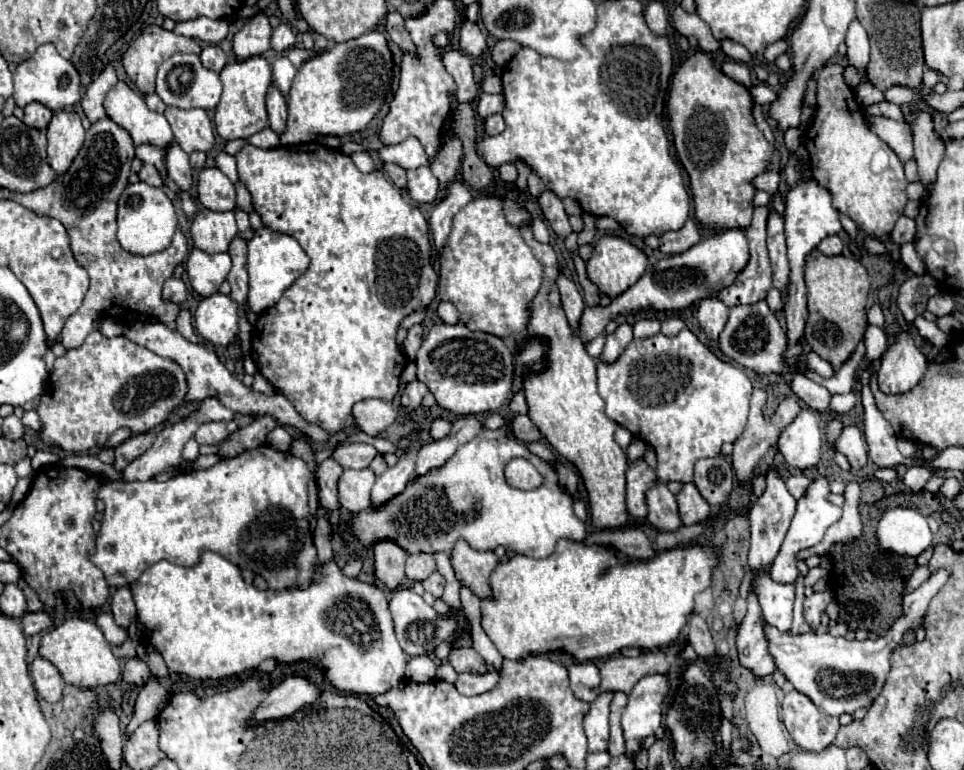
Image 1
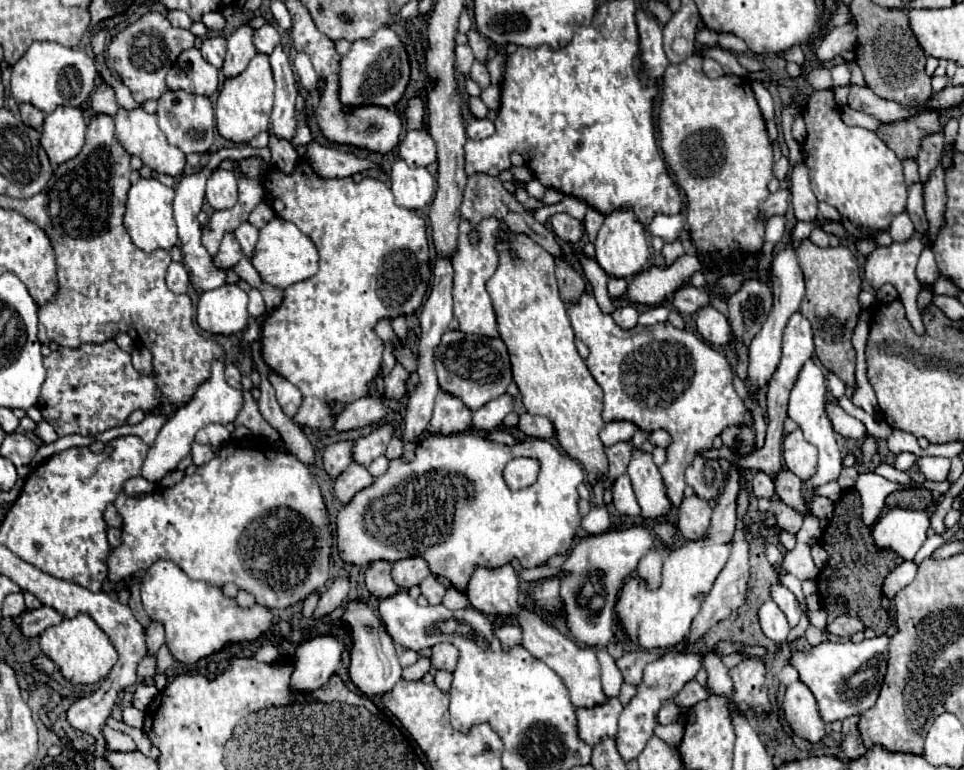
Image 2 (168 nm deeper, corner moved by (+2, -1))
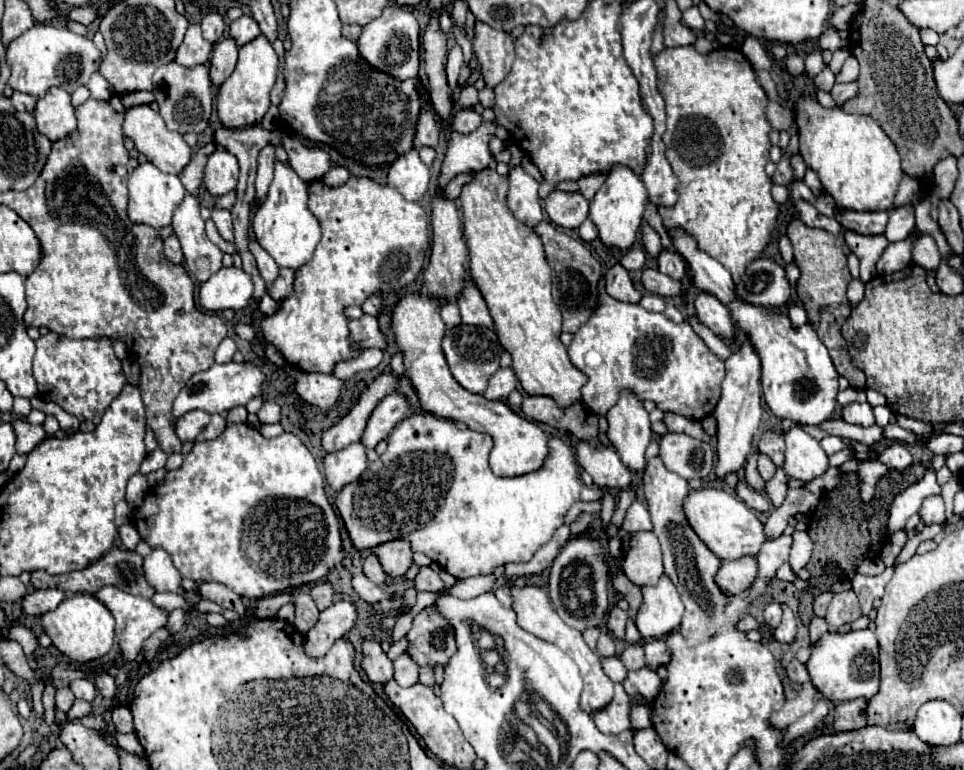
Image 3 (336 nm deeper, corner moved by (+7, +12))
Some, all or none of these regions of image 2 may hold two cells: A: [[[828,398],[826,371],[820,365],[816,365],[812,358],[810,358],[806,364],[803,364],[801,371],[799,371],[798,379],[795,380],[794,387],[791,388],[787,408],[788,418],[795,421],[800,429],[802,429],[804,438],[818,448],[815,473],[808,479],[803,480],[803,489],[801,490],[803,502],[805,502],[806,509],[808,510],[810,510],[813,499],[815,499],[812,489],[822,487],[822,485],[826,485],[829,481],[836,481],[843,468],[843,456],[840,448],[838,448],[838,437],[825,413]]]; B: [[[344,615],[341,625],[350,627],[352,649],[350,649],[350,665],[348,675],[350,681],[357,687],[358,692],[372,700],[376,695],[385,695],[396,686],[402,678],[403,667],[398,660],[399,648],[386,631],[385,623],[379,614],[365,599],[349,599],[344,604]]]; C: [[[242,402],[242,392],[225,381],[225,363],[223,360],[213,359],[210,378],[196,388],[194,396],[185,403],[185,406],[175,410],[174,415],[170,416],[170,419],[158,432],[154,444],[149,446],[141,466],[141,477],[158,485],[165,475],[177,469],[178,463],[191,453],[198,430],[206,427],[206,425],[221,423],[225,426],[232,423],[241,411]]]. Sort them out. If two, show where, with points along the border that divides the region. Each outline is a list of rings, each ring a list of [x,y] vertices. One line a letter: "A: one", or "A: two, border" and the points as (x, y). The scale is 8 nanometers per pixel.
A: one
B: one
C: one

